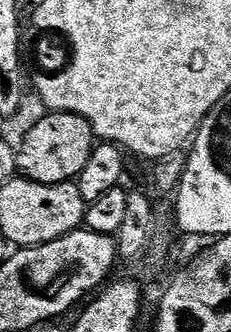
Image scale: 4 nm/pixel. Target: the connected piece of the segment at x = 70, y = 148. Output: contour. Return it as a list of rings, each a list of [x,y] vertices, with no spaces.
[[[51,112],[46,116],[48,118],[41,119],[24,136],[23,143],[18,143],[18,173],[24,178],[41,184],[61,184],[78,179],[81,168],[85,168],[92,150],[97,145],[91,125],[76,114]]]

